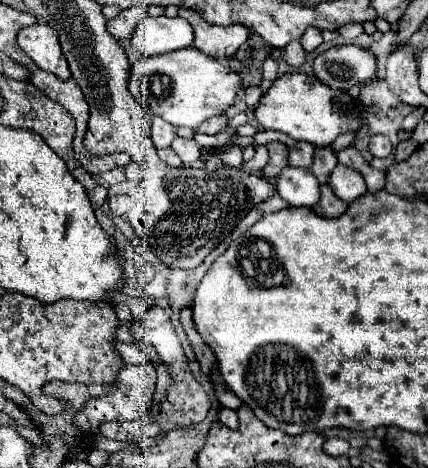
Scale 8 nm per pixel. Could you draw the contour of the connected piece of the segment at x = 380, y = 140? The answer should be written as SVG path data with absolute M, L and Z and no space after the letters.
M374 135L374 137L370 139L368 149L370 149L370 153L372 153L374 157L388 157L390 151L392 151L392 145L390 145L388 137L384 137L384 135Z

